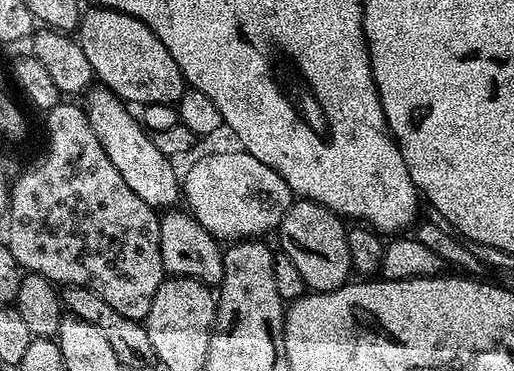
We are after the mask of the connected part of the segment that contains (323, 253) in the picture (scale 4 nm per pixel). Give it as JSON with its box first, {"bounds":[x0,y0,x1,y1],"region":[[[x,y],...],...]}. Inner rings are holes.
{"bounds":[278,198,353,292],"region":[[[297,198],[282,217],[278,226],[279,233],[279,250],[290,257],[290,261],[294,261],[294,266],[298,273],[302,273],[302,281],[309,292],[333,291],[349,282],[353,269],[348,231],[341,216],[335,215],[321,203]]]}

